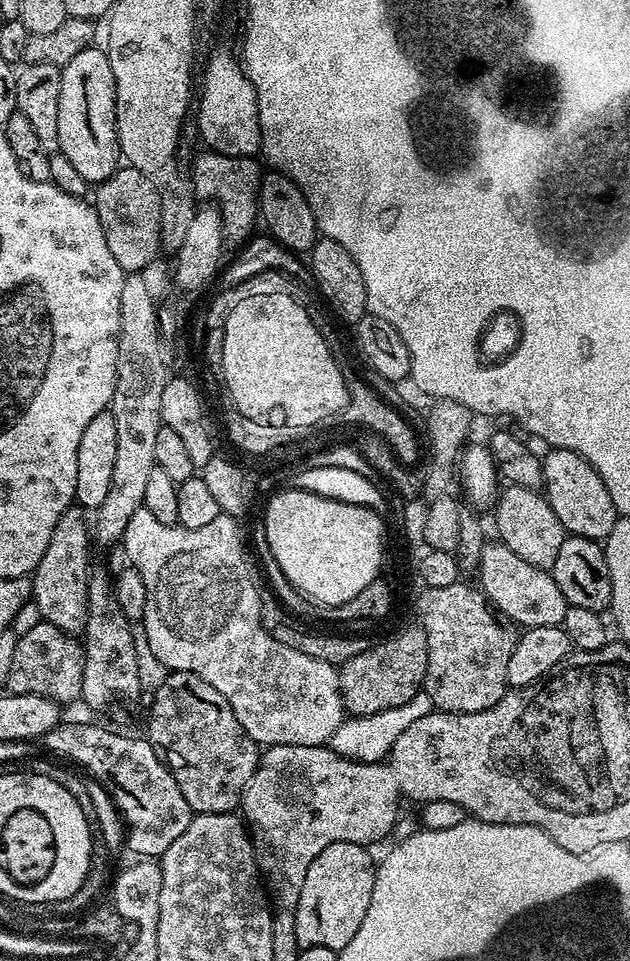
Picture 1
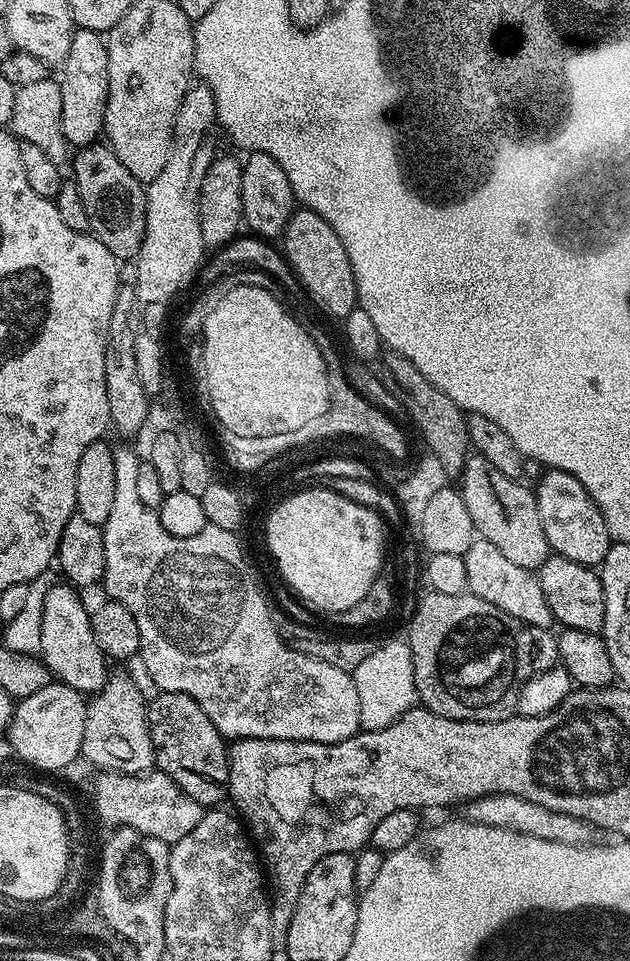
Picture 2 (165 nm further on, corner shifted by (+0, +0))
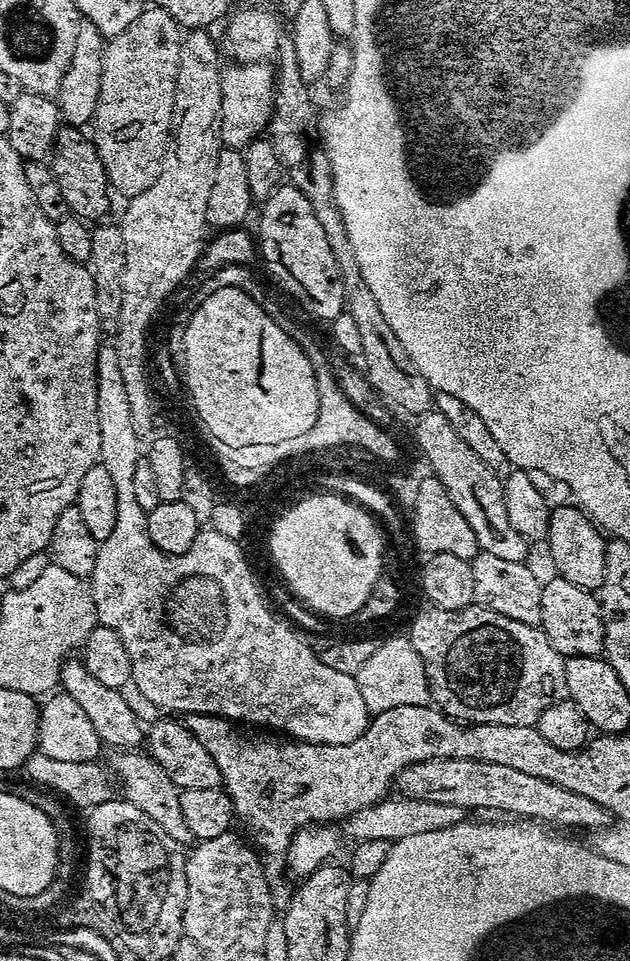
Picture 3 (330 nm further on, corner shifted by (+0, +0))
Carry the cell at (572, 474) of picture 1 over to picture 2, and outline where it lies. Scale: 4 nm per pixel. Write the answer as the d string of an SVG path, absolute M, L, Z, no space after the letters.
M548 468L545 476L534 484L538 518L542 518L542 530L546 530L546 542L555 555L570 558L570 562L599 566L613 546L611 534L606 530L604 515L598 510L594 498L574 478L557 468Z

